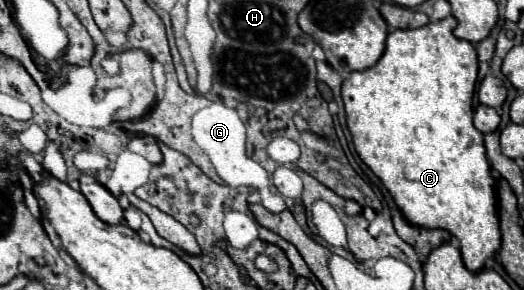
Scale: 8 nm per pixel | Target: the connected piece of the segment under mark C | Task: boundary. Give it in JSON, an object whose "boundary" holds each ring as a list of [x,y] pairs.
{"boundary":[[[446,17],[438,23],[428,23],[420,29],[390,31],[390,35],[386,39],[386,51],[380,57],[380,61],[370,69],[350,73],[348,79],[342,83],[342,99],[344,99],[344,107],[346,107],[346,119],[348,119],[348,129],[352,133],[354,149],[358,151],[362,161],[372,169],[372,173],[390,191],[390,195],[394,197],[394,201],[400,207],[400,211],[404,213],[404,217],[408,217],[408,221],[412,221],[414,225],[420,225],[424,229],[444,229],[450,235],[454,235],[460,243],[460,253],[462,253],[462,261],[464,261],[466,269],[472,273],[478,273],[484,269],[484,263],[500,251],[502,235],[500,235],[500,221],[498,221],[498,211],[496,211],[496,191],[494,191],[496,183],[494,183],[490,163],[486,157],[484,135],[472,125],[472,99],[474,99],[474,89],[476,89],[476,79],[478,79],[478,57],[476,57],[476,49],[472,43],[460,41],[454,37],[454,33],[452,33],[454,27],[456,27],[456,19]]]}

